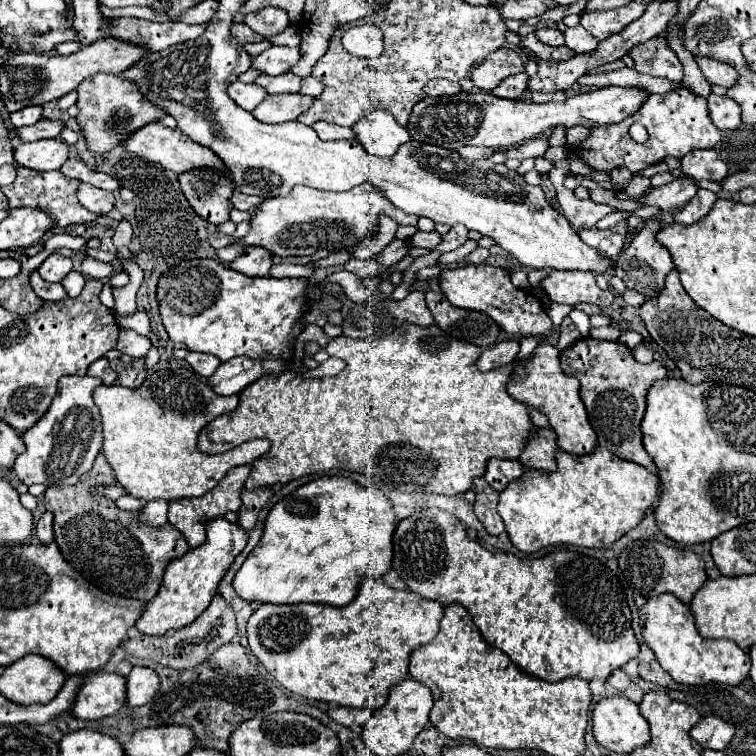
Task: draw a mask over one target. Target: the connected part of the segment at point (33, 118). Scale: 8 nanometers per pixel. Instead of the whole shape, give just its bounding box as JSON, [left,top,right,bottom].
[10,106,42,128]

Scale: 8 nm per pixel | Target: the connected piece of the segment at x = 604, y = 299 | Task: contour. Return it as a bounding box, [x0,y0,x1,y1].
[542,270,614,308]

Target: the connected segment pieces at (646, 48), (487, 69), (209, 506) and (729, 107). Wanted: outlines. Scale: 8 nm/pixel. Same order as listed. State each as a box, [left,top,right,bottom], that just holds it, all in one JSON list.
[[628,36,682,82],[472,46,524,92],[168,466,250,548],[708,94,742,130]]

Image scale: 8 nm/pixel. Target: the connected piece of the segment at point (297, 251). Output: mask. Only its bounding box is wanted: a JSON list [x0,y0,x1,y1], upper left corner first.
[234,184,418,256]

